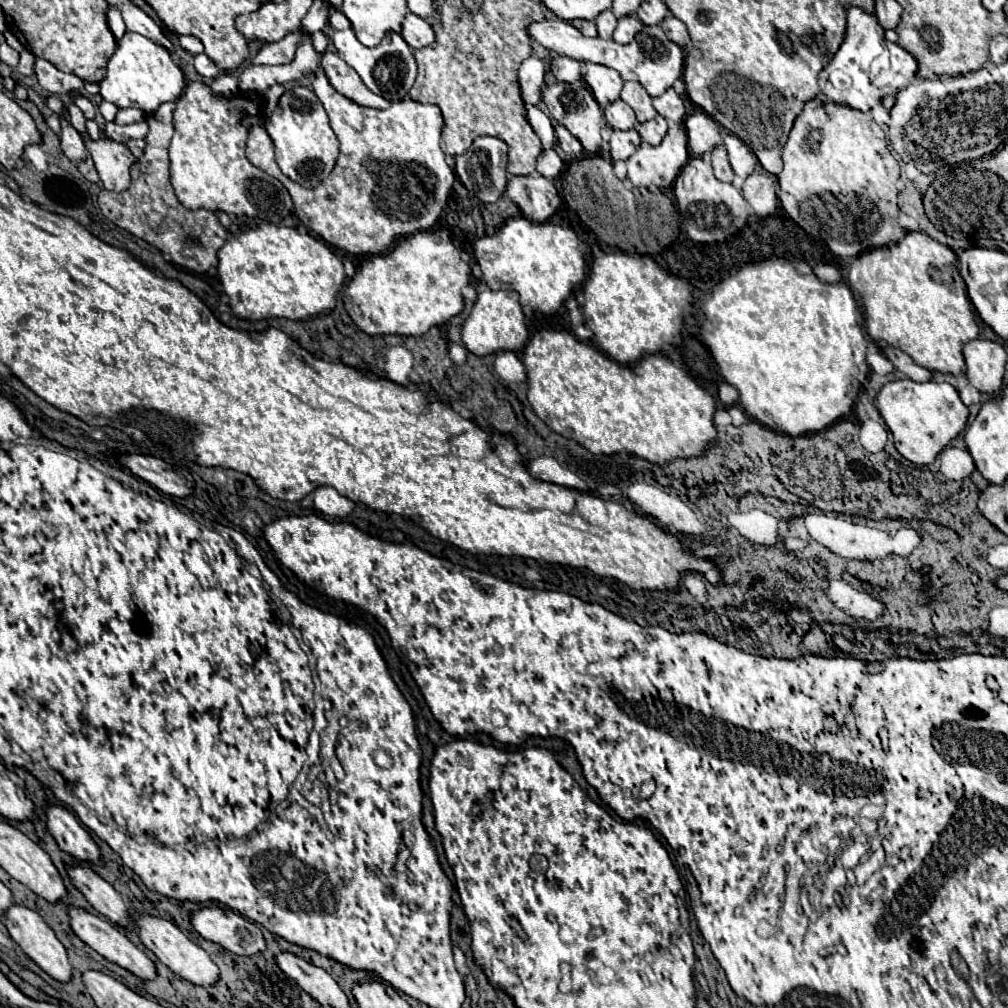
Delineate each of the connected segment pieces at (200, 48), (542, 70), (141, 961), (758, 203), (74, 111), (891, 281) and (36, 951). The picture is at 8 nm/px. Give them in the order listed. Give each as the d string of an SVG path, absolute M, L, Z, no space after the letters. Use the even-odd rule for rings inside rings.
M182 35L182 37L180 37L180 45L182 45L184 51L188 51L188 53L192 53L192 55L204 53L204 45L202 45L196 37L192 37L192 35Z
M528 57L522 61L518 77L520 77L520 87L522 87L522 97L530 105L540 105L542 103L542 91L546 89L544 83L546 75L546 63L538 57Z
M70 905L68 907L68 917L70 917L70 927L72 931L86 943L90 945L94 951L98 951L102 957L106 957L108 961L112 963L118 963L120 967L132 971L136 977L142 977L142 979L154 979L156 977L156 969L154 969L154 963L146 957L144 951L140 951L124 933L118 931L118 927L114 923L110 923L108 919L102 919L100 915L94 915L82 907L76 907L76 905Z
M752 173L742 187L744 199L754 209L758 217L768 217L778 207L778 197L774 191L774 181L766 173Z
M70 105L70 107L68 107L68 117L70 117L70 123L72 123L78 131L84 131L84 133L86 133L86 117L82 115L82 111L80 111L76 105Z
M922 231L908 233L892 247L880 247L856 256L849 268L848 284L852 292L860 297L866 332L874 341L885 341L888 345L902 349L914 359L916 365L924 369L950 375L966 373L962 349L968 341L978 339L980 329L976 325L972 301L968 299L966 283L956 267L956 255L950 247L940 245Z
M12 905L12 907L8 907L6 913L4 913L4 925L6 925L10 937L22 947L22 951L24 951L40 969L44 969L52 979L64 983L64 981L68 981L68 979L72 977L72 965L70 965L70 961L68 961L68 955L66 955L64 945L56 939L54 931L44 923L44 919L42 919L36 911L28 909L28 907L24 907L24 905Z

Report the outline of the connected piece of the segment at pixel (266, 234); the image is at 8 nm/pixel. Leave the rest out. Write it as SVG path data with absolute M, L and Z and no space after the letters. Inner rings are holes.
M272 223L232 235L218 251L218 259L220 283L234 315L240 319L284 317L304 321L322 311L332 311L346 279L342 260L324 241Z

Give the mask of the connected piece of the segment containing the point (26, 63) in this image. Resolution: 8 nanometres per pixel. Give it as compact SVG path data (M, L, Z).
M24 49L24 51L20 53L20 63L18 63L16 69L18 69L22 75L32 75L32 71L34 71L34 59L36 59L36 57L34 57L30 51Z

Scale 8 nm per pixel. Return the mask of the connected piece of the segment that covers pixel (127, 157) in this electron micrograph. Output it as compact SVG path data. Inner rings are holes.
M82 135L82 139L92 153L102 187L108 191L126 191L130 187L130 167L136 161L130 149L124 143L110 139L90 141L86 135Z

